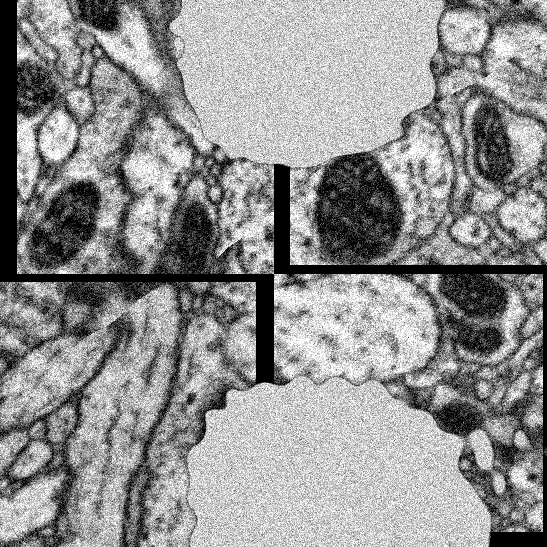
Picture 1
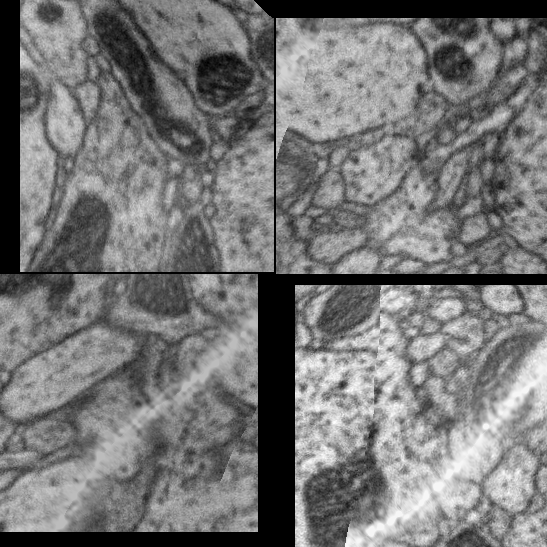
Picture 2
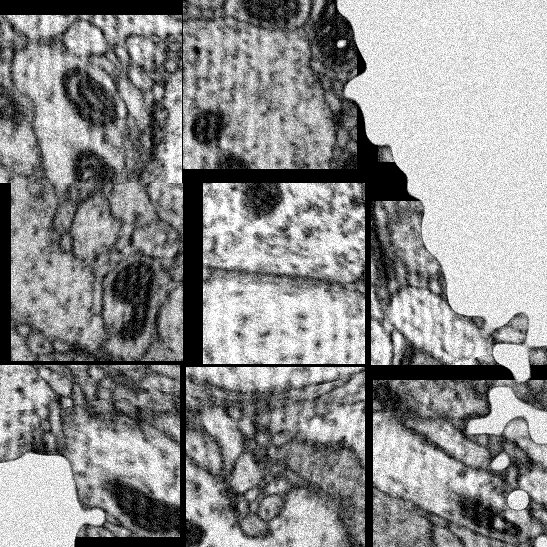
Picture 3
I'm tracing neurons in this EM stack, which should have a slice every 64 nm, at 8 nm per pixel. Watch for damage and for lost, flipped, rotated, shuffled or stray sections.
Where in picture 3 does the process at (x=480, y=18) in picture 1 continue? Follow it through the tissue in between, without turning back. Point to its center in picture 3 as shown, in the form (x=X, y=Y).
(x=85, y=38)

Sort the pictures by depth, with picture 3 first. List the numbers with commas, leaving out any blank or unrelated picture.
3, 2, 1

